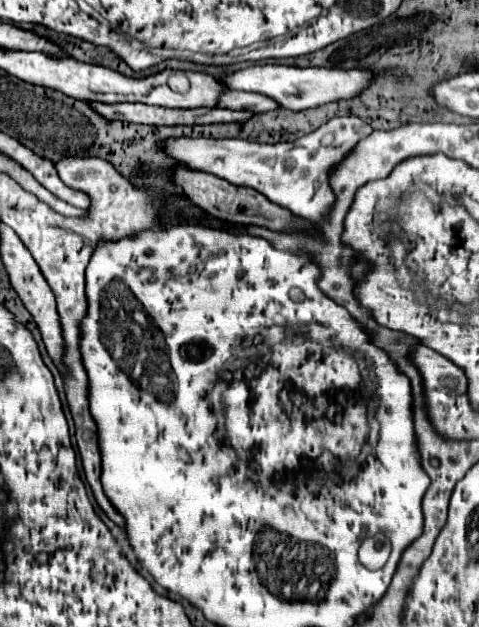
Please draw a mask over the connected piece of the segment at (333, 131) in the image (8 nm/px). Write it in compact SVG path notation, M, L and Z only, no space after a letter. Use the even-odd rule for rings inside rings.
M350 115L350 117L334 117L328 123L324 123L320 129L316 129L314 133L304 135L292 143L266 145L266 143L244 141L244 139L202 139L202 137L188 139L188 137L180 137L180 139L168 139L164 143L164 149L174 159L186 163L190 169L212 173L216 177L222 177L222 179L234 183L234 185L252 187L254 191L266 195L272 203L276 203L284 209L290 209L294 215L304 217L314 223L322 223L322 221L326 221L330 207L334 207L334 191L330 191L330 183L328 183L330 171L334 171L334 167L338 167L338 163L342 163L342 157L348 155L366 135L370 135L370 131L372 131L372 127L368 123Z

